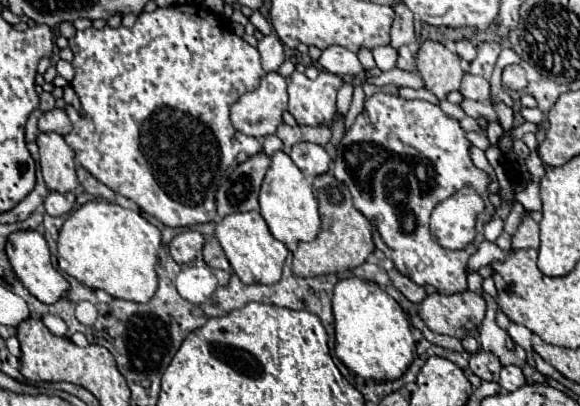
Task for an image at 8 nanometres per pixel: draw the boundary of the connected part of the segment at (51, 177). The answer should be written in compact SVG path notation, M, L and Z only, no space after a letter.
M49 132L37 136L39 146L39 164L43 172L43 180L49 186L49 190L55 192L71 192L77 188L77 176L75 176L75 160L73 150L65 144L61 134Z

